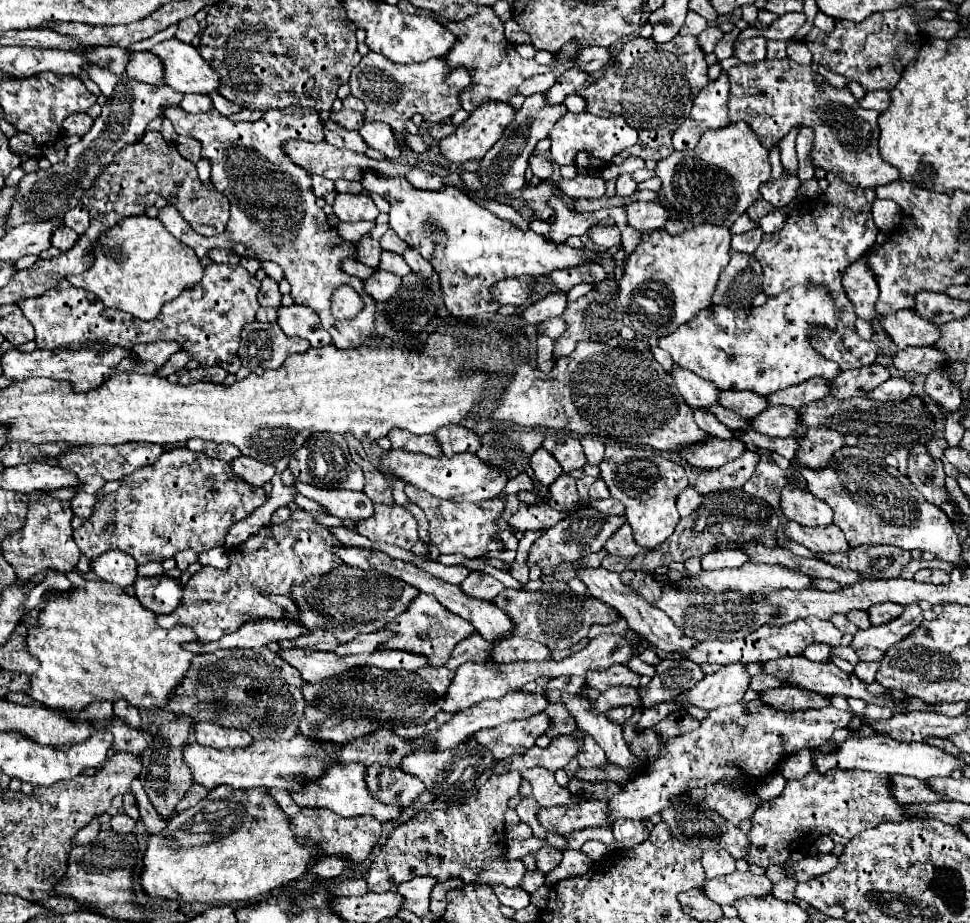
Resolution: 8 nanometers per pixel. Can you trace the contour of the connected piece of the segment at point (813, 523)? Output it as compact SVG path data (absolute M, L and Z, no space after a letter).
M791 482L787 484L787 488L783 488L781 510L787 516L787 520L795 520L801 526L819 528L833 524L833 510L825 502L817 500L813 494L795 490Z

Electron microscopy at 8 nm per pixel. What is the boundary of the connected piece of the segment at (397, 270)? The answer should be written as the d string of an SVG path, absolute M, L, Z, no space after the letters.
M383 252L383 258L379 262L379 270L387 270L387 272L393 272L397 276L407 276L411 274L411 268L407 266L407 262L403 260L403 256L399 254L393 254L393 252Z

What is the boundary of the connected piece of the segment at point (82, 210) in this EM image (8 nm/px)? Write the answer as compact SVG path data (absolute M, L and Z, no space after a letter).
M77 204L65 214L65 226L75 230L77 234L83 234L89 228L89 210L83 204Z

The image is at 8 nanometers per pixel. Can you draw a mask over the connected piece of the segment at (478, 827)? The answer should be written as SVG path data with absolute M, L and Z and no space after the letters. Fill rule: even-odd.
M519 772L493 774L471 798L463 804L425 812L397 826L395 832L381 846L373 860L367 886L371 892L387 892L393 884L411 880L413 876L437 876L441 882L447 878L463 878L465 882L479 884L505 884L519 886L527 868L521 862L507 862L505 858L505 822L507 800L513 798L521 786ZM495 782L495 784L493 784ZM499 796L499 798L497 798Z

